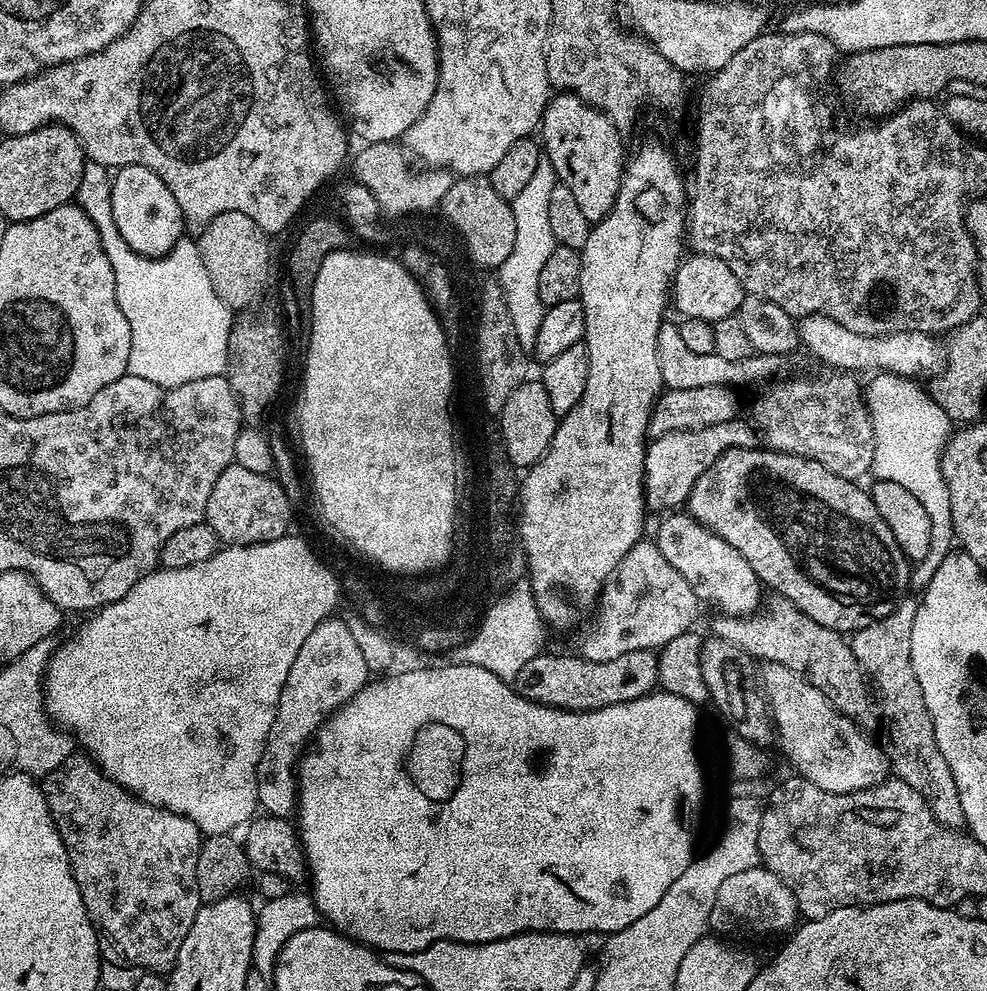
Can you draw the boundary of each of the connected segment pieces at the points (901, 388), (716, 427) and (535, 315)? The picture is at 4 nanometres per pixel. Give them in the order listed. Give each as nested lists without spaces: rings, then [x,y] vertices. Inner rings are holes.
[[[881,373],[869,382],[868,388],[863,389],[864,403],[868,406],[868,414],[872,419],[872,429],[874,430],[874,458],[872,459],[871,475],[876,480],[886,482],[898,482],[905,490],[910,490],[918,502],[926,509],[926,514],[930,518],[930,554],[922,561],[919,561],[914,568],[914,584],[917,589],[923,590],[934,578],[934,570],[942,566],[942,558],[946,558],[948,553],[953,551],[956,540],[956,528],[952,524],[952,511],[950,510],[950,490],[946,486],[946,478],[942,478],[942,470],[938,459],[938,444],[936,448],[936,416],[938,409],[936,403],[932,401],[931,395],[919,388],[919,383],[903,376],[893,376],[891,373]]]
[[[726,420],[705,428],[691,428],[689,432],[671,432],[655,437],[644,453],[644,498],[647,507],[659,514],[679,509],[676,507],[679,504],[681,507],[687,501],[697,478],[724,453],[725,448],[751,445],[753,429],[748,429],[742,420]]]
[[[541,159],[538,170],[534,170],[530,183],[519,192],[518,198],[510,201],[514,210],[514,250],[510,250],[510,258],[502,262],[498,269],[498,282],[506,298],[506,310],[510,310],[510,322],[514,322],[514,330],[518,334],[518,342],[526,350],[531,350],[534,342],[538,342],[538,328],[542,326],[545,304],[538,295],[538,281],[542,274],[542,266],[546,266],[546,258],[550,258],[558,243],[550,228],[550,194],[556,184],[556,171],[551,161]]]

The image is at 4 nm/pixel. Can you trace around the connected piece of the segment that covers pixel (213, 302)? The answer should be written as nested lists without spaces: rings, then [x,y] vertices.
[[[96,188],[96,204],[92,204],[92,200],[84,200],[80,207],[92,208],[92,212],[100,216],[100,225],[96,228],[114,270],[118,304],[126,314],[126,322],[130,322],[132,337],[127,375],[146,378],[146,382],[158,382],[158,386],[163,388],[182,386],[198,378],[225,375],[228,371],[228,339],[232,333],[234,316],[222,298],[218,298],[210,282],[210,274],[200,257],[199,243],[195,239],[182,238],[170,249],[168,255],[149,258],[126,246],[112,217],[112,200],[100,200],[100,188]]]

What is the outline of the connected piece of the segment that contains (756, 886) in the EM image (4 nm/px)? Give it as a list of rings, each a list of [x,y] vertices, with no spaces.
[[[757,866],[742,870],[742,874],[734,874],[726,878],[726,882],[722,882],[710,912],[708,927],[721,937],[736,938],[732,936],[772,936],[775,932],[787,933],[795,929],[797,924],[794,894],[790,894],[778,874],[763,866]]]

